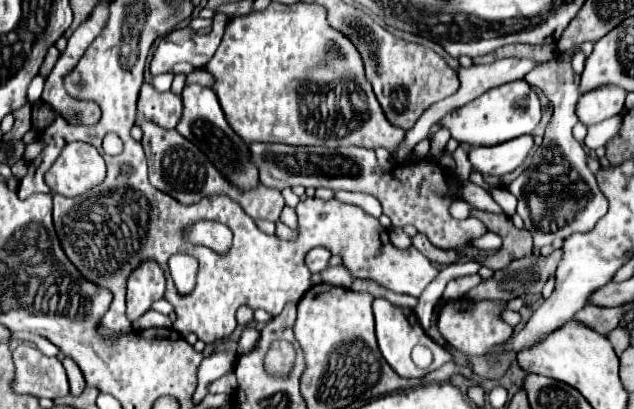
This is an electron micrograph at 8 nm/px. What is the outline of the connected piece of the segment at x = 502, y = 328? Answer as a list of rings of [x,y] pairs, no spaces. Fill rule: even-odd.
[[[462,297],[442,305],[436,325],[448,345],[470,357],[482,357],[494,345],[500,345],[512,337],[512,327],[502,319],[504,309],[506,301],[470,301]]]

